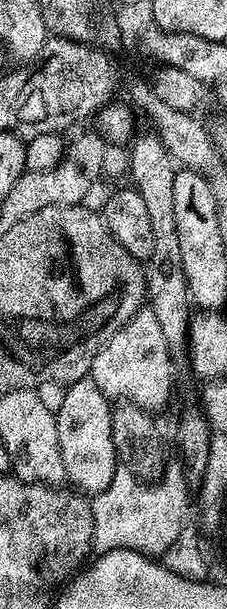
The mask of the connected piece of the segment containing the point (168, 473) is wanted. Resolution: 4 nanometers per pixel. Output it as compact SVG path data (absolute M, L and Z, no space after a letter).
M169 463L159 479L148 483L125 466L117 467L113 481L91 497L92 521L96 524L92 543L100 552L125 548L143 552L149 558L160 558L174 546L176 539L186 531L184 523L190 519L187 510L189 481L185 469L176 464Z

